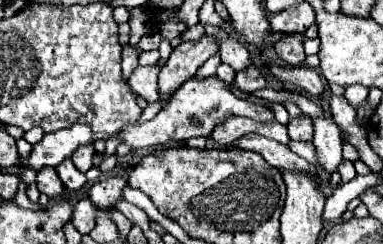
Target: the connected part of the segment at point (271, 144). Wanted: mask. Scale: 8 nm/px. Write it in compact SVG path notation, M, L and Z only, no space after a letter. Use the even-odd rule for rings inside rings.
M250 133L250 135L244 135L244 139L238 139L238 143L234 143L234 145L238 145L240 149L246 149L246 151L260 153L272 167L290 169L290 171L306 171L306 173L312 173L316 177L316 171L310 163L306 163L296 153L292 153L288 149L288 145L282 145L274 139L266 139L262 135Z

